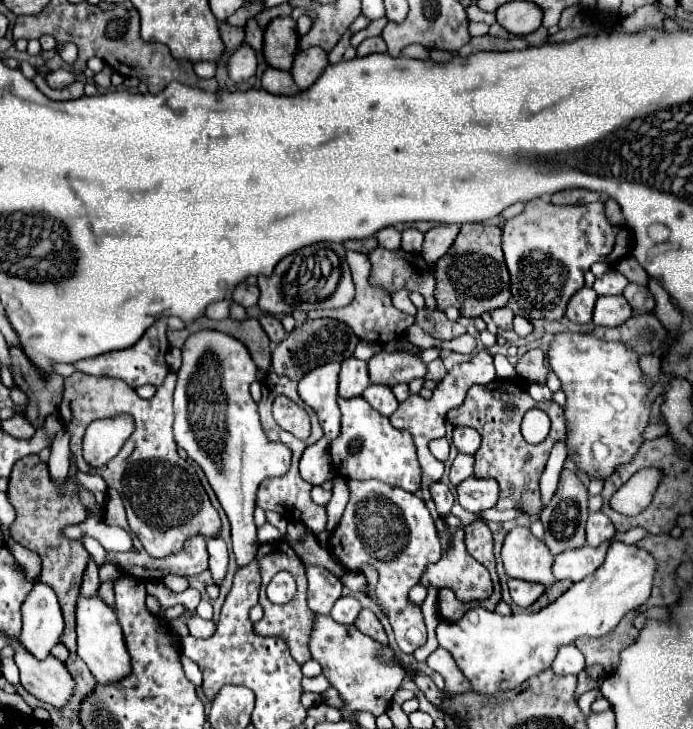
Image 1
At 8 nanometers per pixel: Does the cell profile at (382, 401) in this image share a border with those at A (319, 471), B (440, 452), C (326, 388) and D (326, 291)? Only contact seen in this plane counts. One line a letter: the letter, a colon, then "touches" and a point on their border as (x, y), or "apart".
A: apart
B: apart
C: apart
D: apart

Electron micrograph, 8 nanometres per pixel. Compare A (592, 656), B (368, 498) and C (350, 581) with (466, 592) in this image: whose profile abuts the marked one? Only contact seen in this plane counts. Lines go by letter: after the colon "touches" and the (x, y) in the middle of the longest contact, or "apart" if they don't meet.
A: apart
B: touches (425, 568)
C: apart

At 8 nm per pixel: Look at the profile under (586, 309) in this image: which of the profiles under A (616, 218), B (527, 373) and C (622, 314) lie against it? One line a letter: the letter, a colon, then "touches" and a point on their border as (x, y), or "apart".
A: apart
B: apart
C: touches (593, 308)

